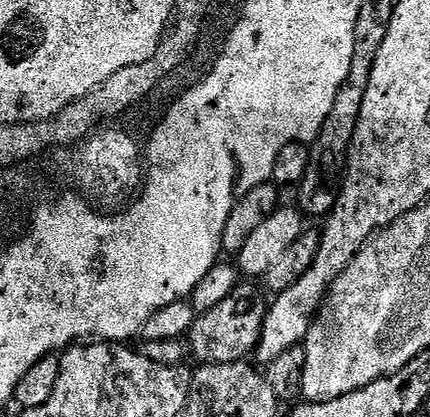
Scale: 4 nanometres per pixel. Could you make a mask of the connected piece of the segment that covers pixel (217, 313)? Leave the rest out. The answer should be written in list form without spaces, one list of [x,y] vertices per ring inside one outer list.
[[[252,281],[241,282],[239,287],[234,289],[234,293],[230,293],[230,297],[226,297],[226,301],[222,301],[215,307],[210,309],[210,313],[202,313],[196,316],[194,325],[190,328],[186,336],[189,352],[192,357],[196,357],[199,364],[230,364],[245,360],[248,355],[251,356],[256,347],[260,344],[262,329],[264,328],[264,319],[268,316],[269,304],[264,303],[266,298],[265,292],[259,286],[256,287]]]

